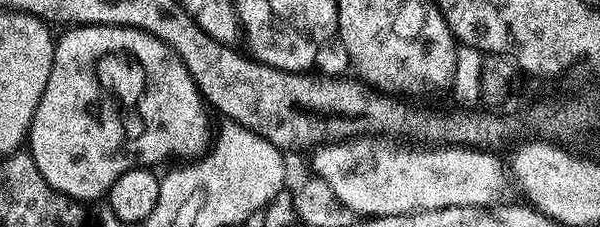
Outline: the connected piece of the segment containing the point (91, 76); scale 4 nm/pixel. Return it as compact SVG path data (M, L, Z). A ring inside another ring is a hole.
M73 25L68 28L65 36L56 40L53 49L53 64L51 65L51 77L47 81L47 89L43 89L43 97L39 101L39 109L35 109L35 117L29 126L27 136L27 150L32 155L39 173L43 173L43 181L51 185L61 195L66 195L70 201L77 199L97 199L108 196L111 185L123 174L133 167L152 168L153 163L161 163L172 155L189 155L185 157L200 156L210 144L211 127L209 131L209 117L206 106L198 91L191 73L187 73L187 65L174 51L159 37L155 37L146 31L140 31L134 27L112 27L111 25Z

